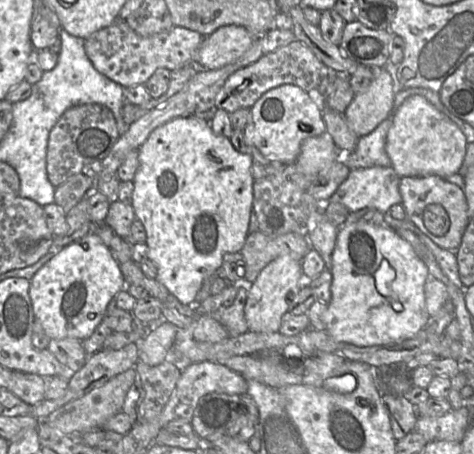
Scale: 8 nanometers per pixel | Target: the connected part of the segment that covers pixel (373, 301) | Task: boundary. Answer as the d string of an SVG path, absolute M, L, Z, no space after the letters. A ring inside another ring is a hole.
M365 221L339 227L331 268L326 332L337 342L369 347L416 336L429 320L424 287L429 270L409 242L386 225Z

